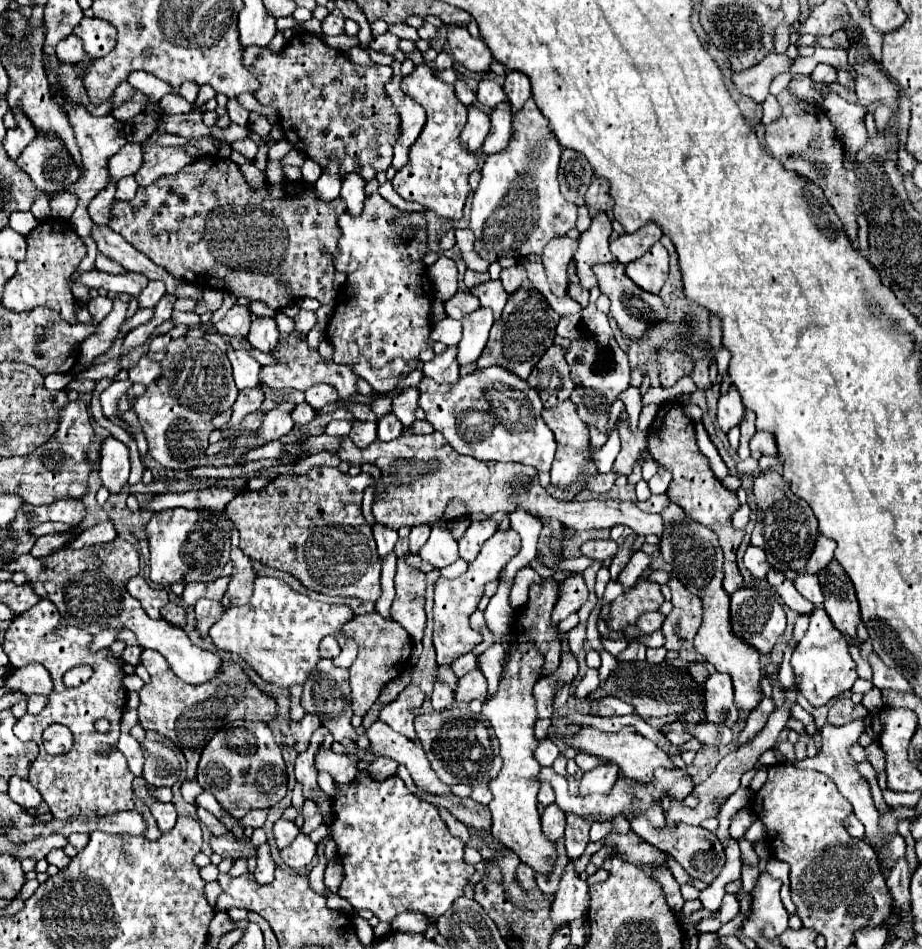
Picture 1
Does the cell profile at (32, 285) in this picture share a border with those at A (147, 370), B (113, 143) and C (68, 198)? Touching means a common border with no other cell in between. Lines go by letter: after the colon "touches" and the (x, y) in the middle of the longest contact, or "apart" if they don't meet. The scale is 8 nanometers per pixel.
A: apart
B: touches (82, 240)
C: touches (59, 219)

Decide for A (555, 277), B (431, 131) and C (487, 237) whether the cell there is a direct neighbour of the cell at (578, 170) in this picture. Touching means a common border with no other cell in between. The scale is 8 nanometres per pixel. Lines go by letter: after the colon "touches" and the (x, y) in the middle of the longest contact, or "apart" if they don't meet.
A: apart
B: apart
C: touches (559, 184)

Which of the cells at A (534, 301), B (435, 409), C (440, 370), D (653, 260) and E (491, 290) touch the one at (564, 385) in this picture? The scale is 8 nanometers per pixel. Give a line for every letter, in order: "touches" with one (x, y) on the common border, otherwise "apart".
A: touches (539, 360)
B: touches (536, 392)
C: apart
D: apart
E: apart

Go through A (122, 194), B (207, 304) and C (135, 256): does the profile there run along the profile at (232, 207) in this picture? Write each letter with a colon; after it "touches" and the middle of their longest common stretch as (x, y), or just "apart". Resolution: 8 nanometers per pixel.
A: touches (129, 199)
B: touches (215, 288)
C: touches (142, 252)

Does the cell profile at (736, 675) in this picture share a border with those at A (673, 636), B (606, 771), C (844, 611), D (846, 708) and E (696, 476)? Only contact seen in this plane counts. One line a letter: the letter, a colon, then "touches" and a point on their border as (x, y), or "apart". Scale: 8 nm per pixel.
A: touches (701, 605)
B: apart
C: apart
D: apart
E: touches (717, 539)

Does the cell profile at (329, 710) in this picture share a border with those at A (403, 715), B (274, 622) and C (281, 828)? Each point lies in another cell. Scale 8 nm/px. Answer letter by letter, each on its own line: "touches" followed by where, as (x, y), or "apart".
A: apart
B: touches (310, 671)
C: apart

